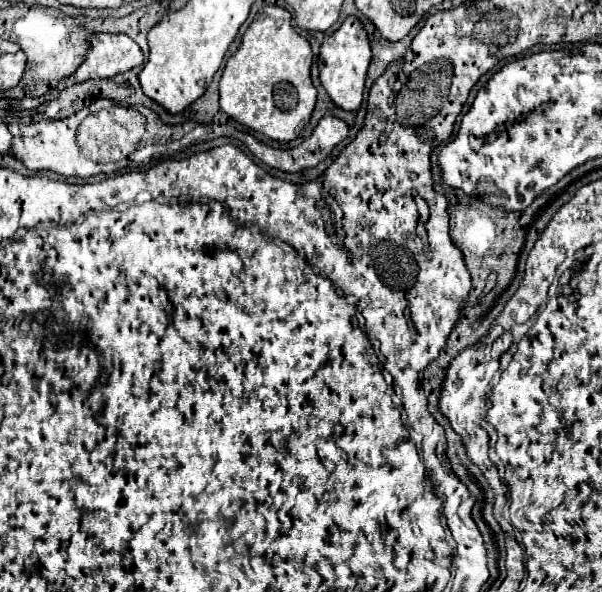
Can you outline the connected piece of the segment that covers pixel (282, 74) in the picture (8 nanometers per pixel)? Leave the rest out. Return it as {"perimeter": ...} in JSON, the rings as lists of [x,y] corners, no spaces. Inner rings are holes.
{"perimeter":[[[265,6],[261,16],[251,22],[247,32],[243,34],[239,50],[227,60],[221,82],[219,82],[219,104],[221,110],[235,118],[239,124],[265,134],[277,142],[291,142],[297,138],[297,128],[307,124],[311,112],[315,108],[317,90],[311,84],[311,60],[313,52],[305,38],[301,38],[291,26],[291,14],[281,6]]]}

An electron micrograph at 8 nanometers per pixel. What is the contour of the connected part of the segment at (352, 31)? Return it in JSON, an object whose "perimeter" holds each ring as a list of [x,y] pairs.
{"perimeter":[[[349,16],[339,30],[335,30],[331,36],[325,38],[321,44],[317,68],[319,68],[319,80],[331,100],[343,108],[343,110],[357,110],[363,98],[363,86],[365,86],[365,74],[367,66],[371,62],[371,48],[369,48],[369,38],[365,34],[363,24],[355,18]]]}

